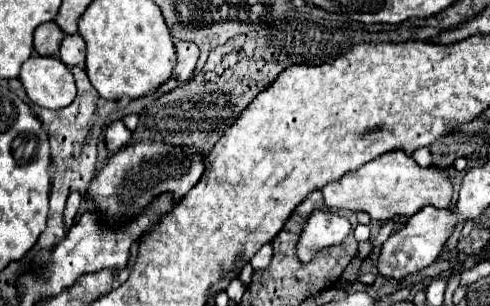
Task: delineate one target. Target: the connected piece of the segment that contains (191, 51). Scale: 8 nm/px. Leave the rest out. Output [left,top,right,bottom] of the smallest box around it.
[172,41,198,81]

